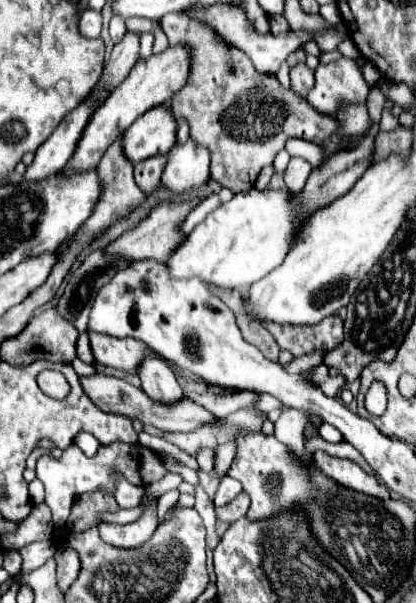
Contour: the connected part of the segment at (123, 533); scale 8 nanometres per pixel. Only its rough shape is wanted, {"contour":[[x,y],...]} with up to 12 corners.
{"contour":[[147,492],[143,514],[125,526],[99,524],[103,542],[139,548],[155,532],[159,518]]}

